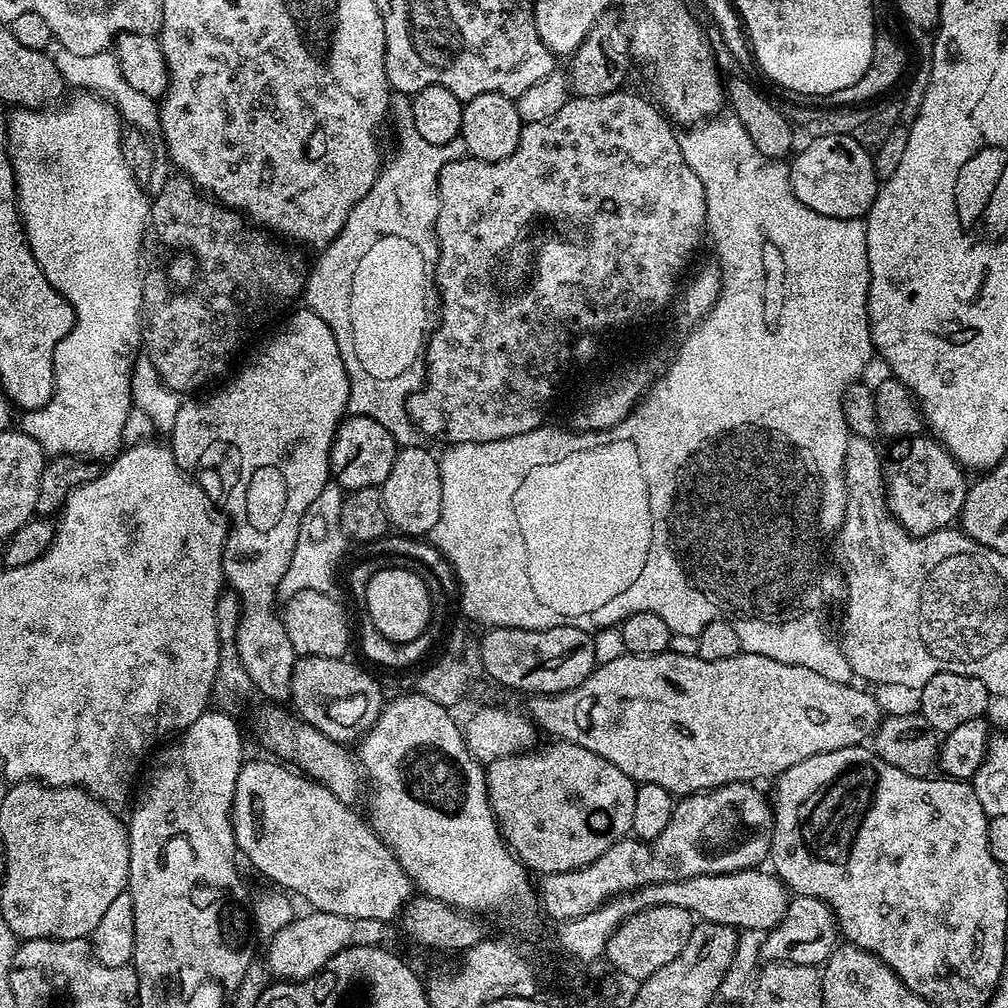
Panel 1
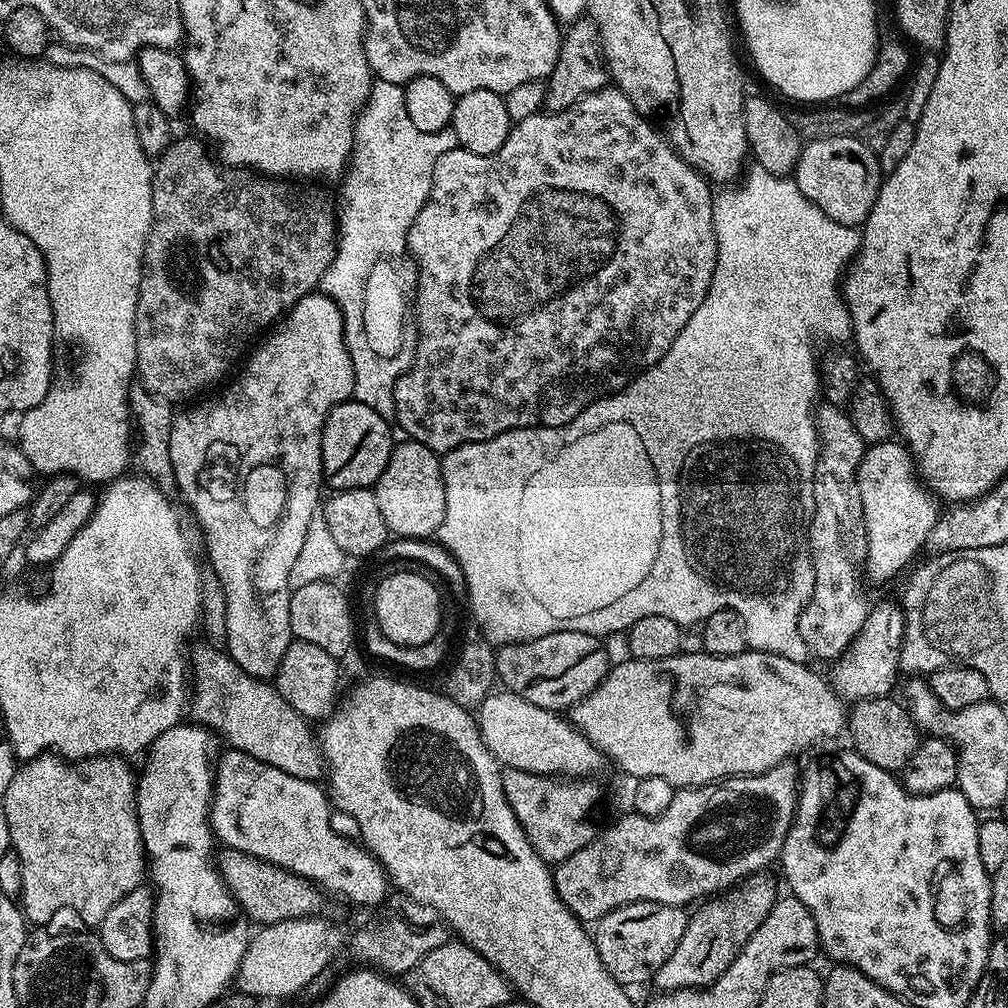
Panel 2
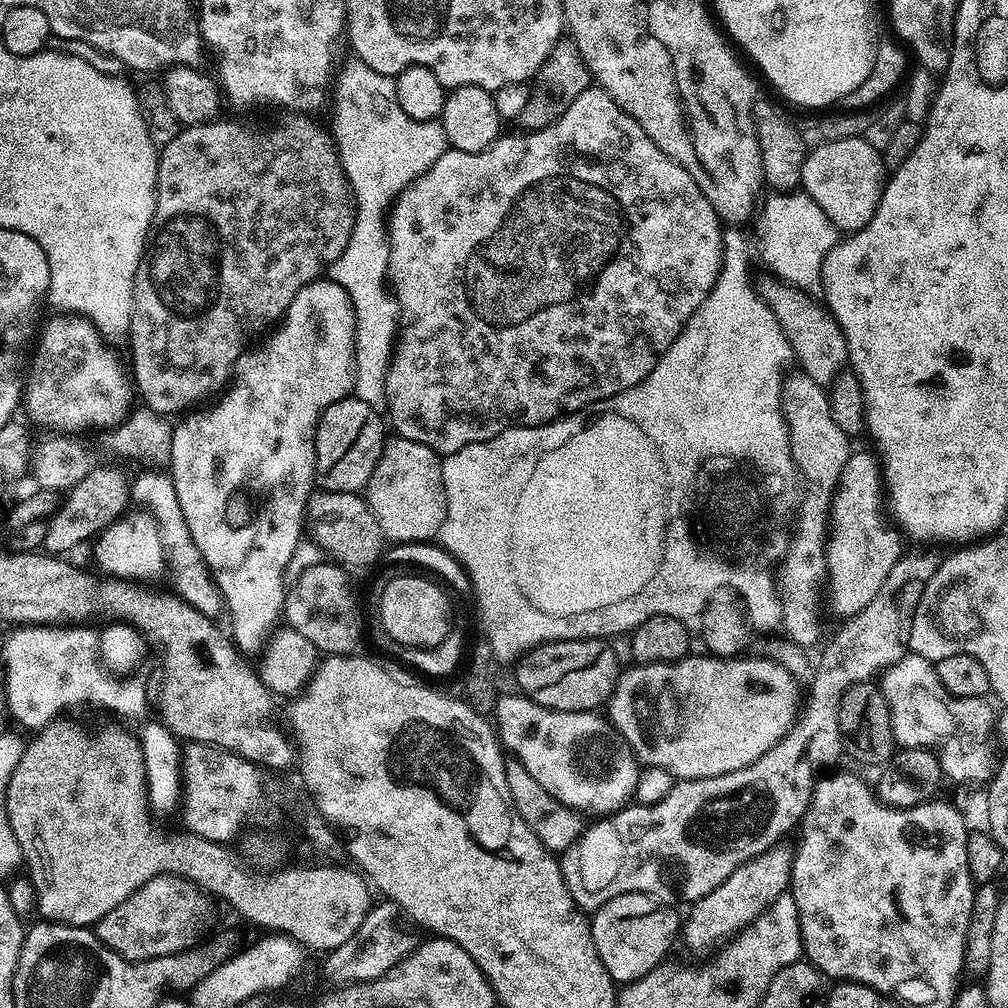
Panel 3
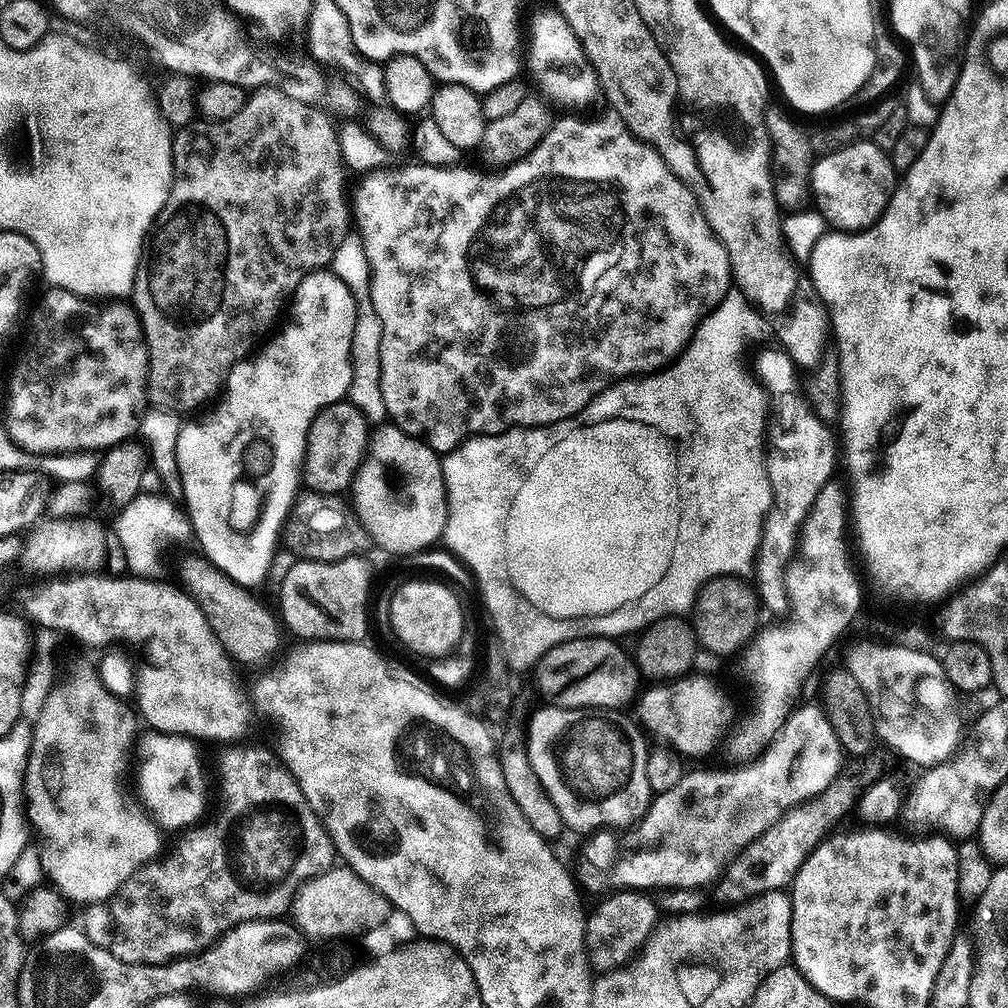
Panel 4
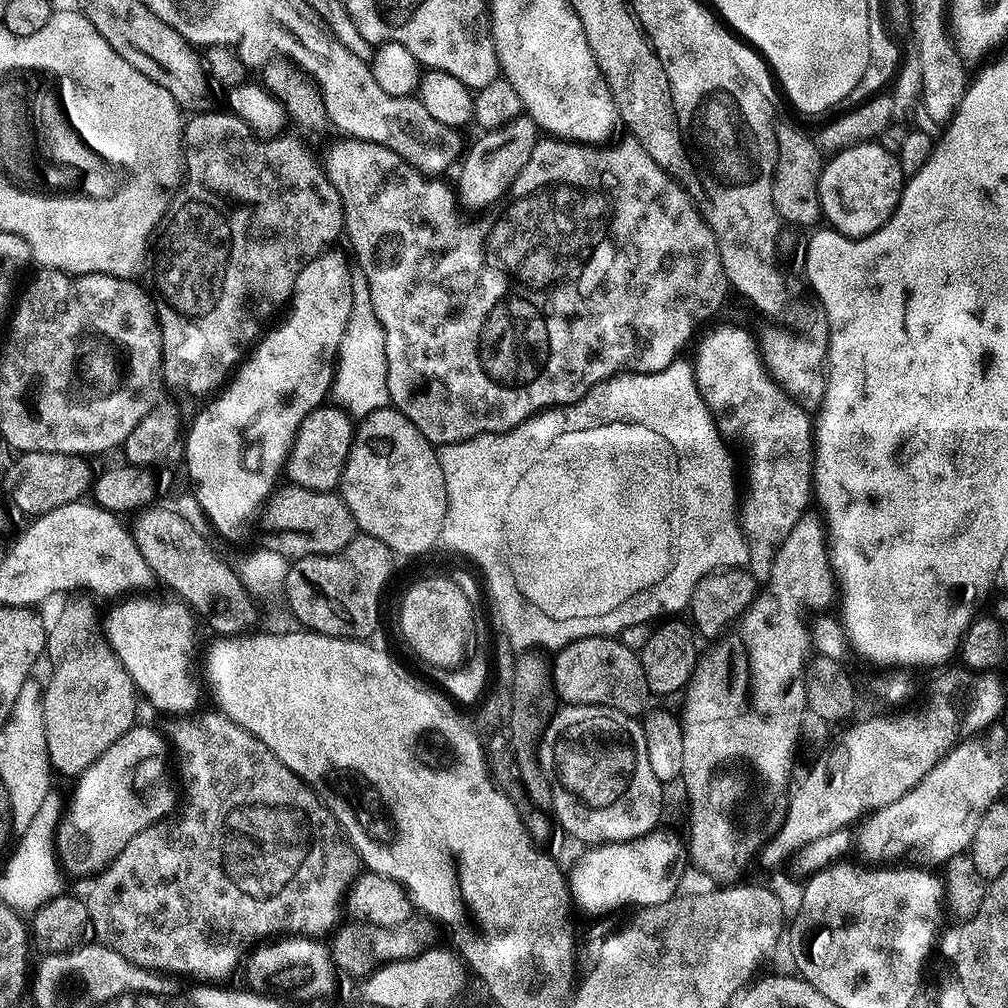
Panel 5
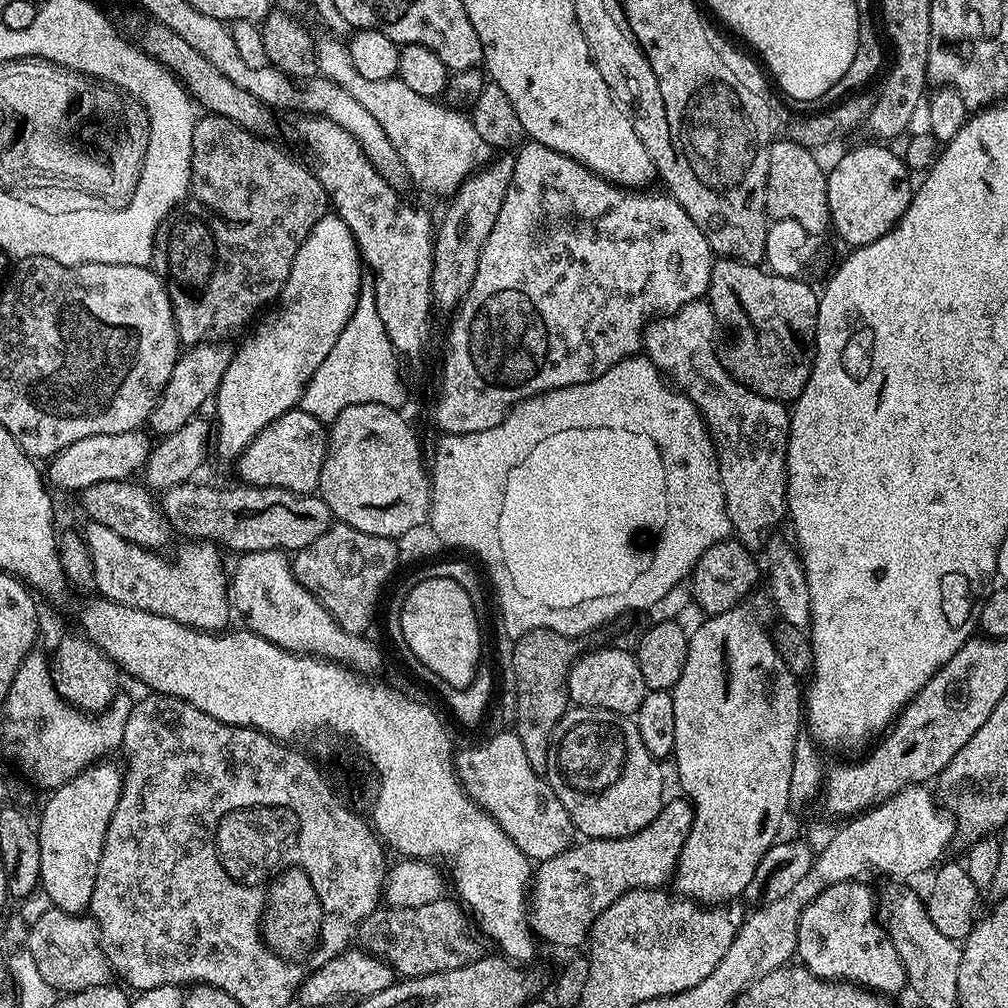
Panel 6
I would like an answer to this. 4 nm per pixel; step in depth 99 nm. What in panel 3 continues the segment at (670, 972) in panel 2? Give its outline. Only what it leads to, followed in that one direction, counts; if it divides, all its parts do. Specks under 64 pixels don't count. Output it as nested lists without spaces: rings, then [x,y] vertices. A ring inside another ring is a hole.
[[[787,843],[775,844],[762,854],[750,858],[726,882],[722,882],[710,894],[695,901],[682,920],[682,940],[692,948],[708,948],[715,940],[731,938],[753,924],[756,919],[772,907],[772,903],[789,891],[792,883],[792,858],[794,855]]]

